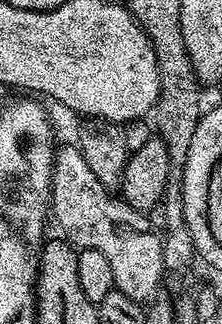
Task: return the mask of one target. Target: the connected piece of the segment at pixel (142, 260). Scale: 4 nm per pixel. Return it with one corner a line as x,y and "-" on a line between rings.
76,145
56,151
51,191
51,214
57,217
66,239
81,250
103,252
111,264
111,276
116,289
122,290
131,300
142,304
158,297
161,274
166,273
165,253
161,247
163,238
149,227
142,211
114,196
106,186
99,184
95,172
87,168
80,149

